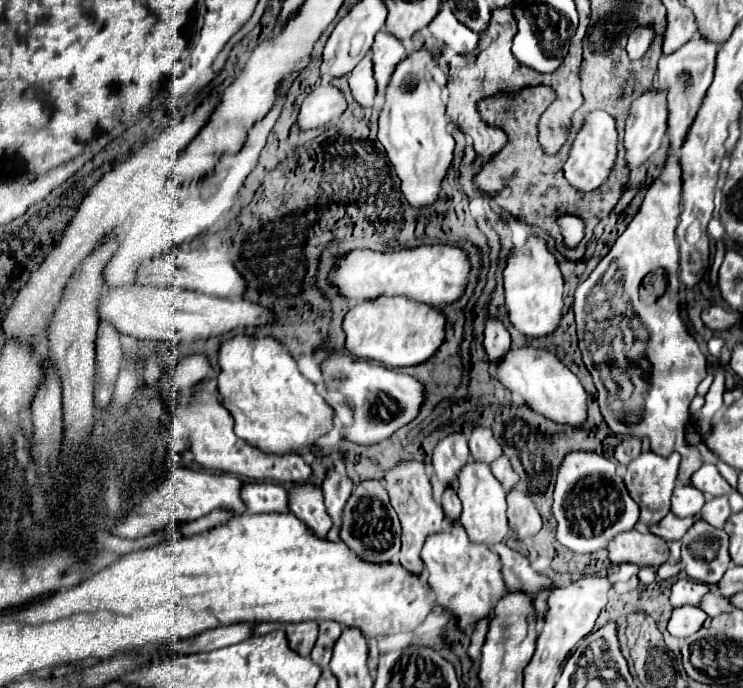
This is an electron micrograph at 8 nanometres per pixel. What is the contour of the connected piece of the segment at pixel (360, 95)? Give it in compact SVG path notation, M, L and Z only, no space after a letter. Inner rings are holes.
M366 54L356 64L356 68L348 76L348 82L350 82L352 96L354 96L354 100L360 106L374 106L376 82L374 82L374 76L372 76L372 60L370 60L370 54Z

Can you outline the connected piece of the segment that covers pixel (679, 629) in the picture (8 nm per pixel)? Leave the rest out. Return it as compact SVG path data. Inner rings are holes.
M680 606L672 610L672 618L668 622L668 632L676 638L686 638L692 632L698 632L708 616L698 606Z

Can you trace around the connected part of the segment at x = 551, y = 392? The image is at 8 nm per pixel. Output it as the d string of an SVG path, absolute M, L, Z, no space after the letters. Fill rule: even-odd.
M514 348L498 366L492 366L492 372L510 392L520 394L530 408L544 418L576 430L586 426L588 392L582 388L578 376L570 372L554 354L540 348Z

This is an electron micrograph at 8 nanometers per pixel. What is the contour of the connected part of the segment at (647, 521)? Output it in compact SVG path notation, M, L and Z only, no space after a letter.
M644 450L636 460L626 466L624 484L630 492L630 498L640 506L640 520L638 526L654 526L670 512L670 496L676 486L676 468L680 464L680 456L672 454L668 458L656 456L650 450Z

